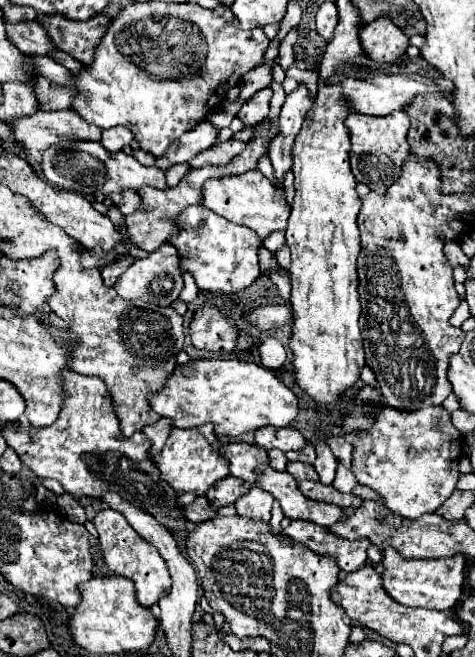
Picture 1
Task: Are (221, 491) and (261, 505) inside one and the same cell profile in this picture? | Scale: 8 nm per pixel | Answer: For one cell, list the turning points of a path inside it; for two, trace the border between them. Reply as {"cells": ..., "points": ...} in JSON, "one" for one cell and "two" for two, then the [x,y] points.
{"cells":"two","points":[[234,505],[241,497],[244,497],[252,489],[252,486]]}

